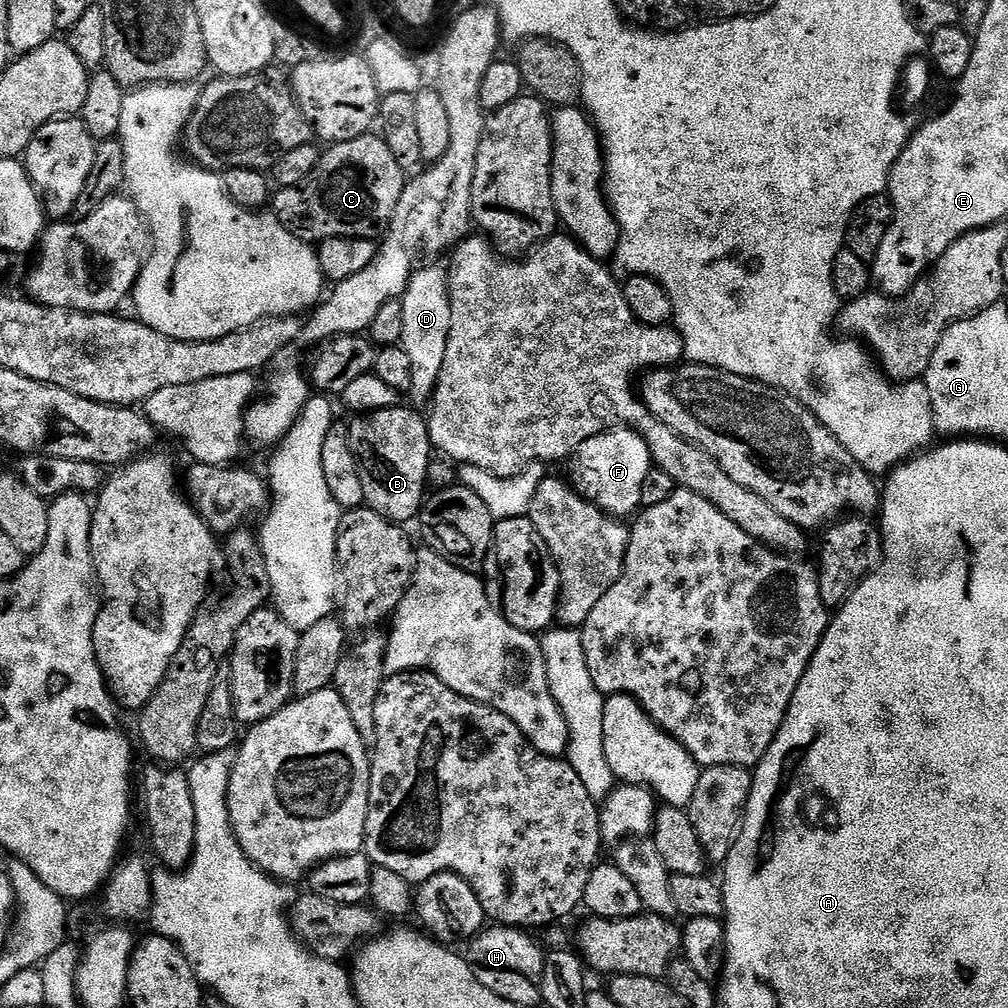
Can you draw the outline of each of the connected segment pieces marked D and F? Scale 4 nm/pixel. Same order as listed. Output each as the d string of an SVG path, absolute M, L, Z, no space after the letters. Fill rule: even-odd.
M436 264L424 267L413 271L402 297L402 338L399 345L410 358L413 376L407 395L413 400L413 405L427 405L431 401L438 384L438 374L442 372L442 362L446 362L446 342L450 338L452 321L449 273L445 269L443 272Z
M623 426L601 430L594 438L582 442L582 446L578 446L578 450L572 453L571 464L570 483L574 491L585 500L597 504L608 515L617 518L628 515L631 517L640 508L642 481L654 467L652 455L644 439L631 428Z

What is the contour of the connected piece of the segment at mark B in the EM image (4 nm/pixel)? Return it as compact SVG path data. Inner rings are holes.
M397 406L366 412L355 417L356 421L348 424L348 441L350 450L354 450L354 458L358 462L358 474L362 478L364 487L364 502L382 518L392 521L393 524L407 525L407 520L415 521L419 517L421 507L426 499L424 487L429 487L428 469L434 463L434 449L432 439L428 436L428 421L420 416L411 407Z

